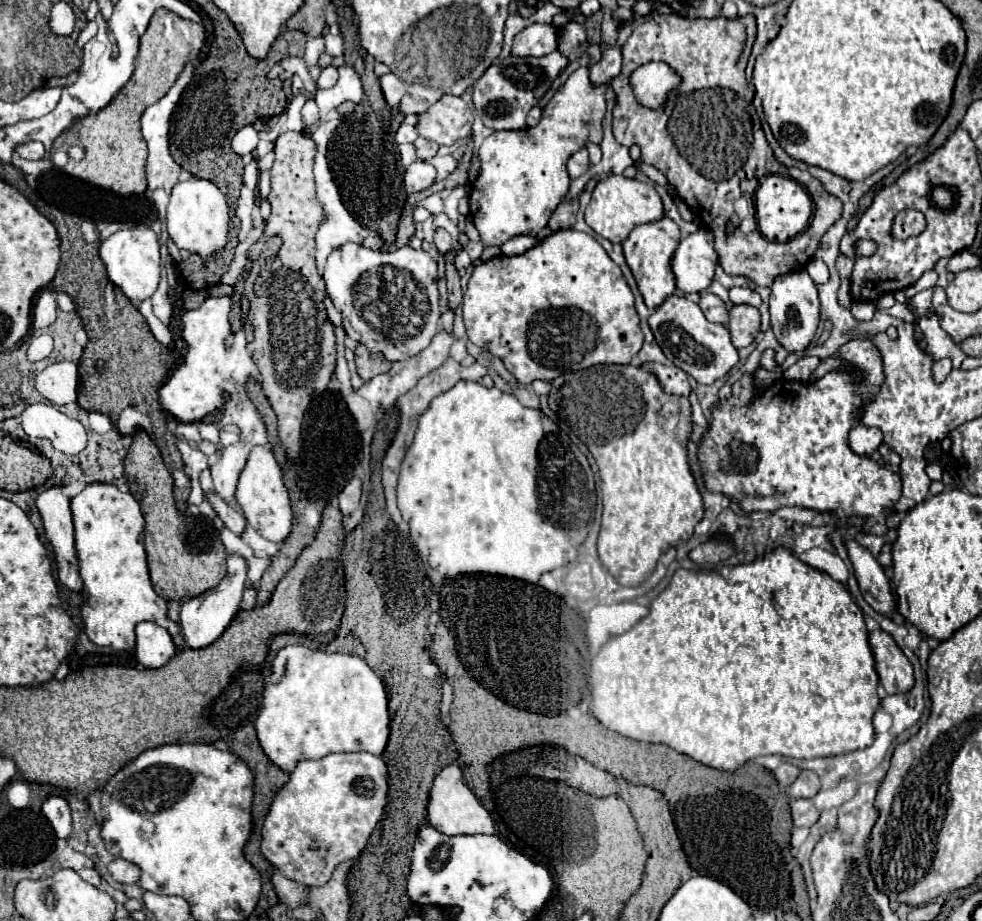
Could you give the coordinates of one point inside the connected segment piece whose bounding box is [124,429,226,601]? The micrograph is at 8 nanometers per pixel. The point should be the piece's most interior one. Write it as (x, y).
(182, 563)

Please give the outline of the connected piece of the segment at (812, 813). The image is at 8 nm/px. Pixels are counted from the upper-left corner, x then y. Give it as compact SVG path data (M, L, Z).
M790 799L790 809L794 827L812 827L820 817L820 811L814 807L812 799Z

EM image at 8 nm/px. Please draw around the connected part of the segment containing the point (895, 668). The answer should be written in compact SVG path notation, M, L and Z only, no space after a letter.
M878 629L870 633L870 647L876 659L876 671L880 675L880 685L888 695L906 693L914 683L914 669L902 649L896 645L892 635Z

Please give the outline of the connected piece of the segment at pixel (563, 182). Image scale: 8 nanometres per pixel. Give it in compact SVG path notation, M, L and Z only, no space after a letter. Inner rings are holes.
M578 67L568 81L554 93L548 105L542 109L542 119L536 127L518 129L518 131L494 131L490 137L484 139L478 151L480 159L480 173L470 189L470 217L480 233L480 241L484 247L490 245L504 245L504 241L516 235L536 235L540 229L548 225L552 211L562 203L568 193L570 177L566 171L566 161L588 141L596 141L600 145L604 133L604 113L606 113L606 99L604 93L610 83L594 85L588 75L588 67Z

